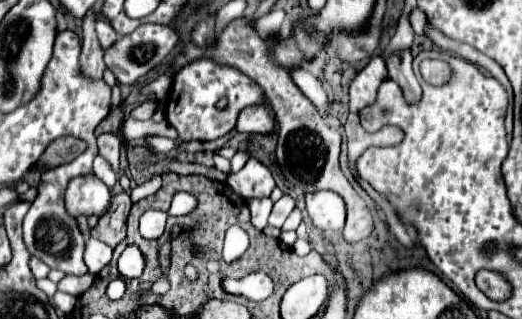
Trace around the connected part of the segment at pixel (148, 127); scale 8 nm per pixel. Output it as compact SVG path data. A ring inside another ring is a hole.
M127 117L127 121L123 125L125 125L127 141L131 141L133 145L143 143L143 139L147 139L151 135L161 135L161 137L169 137L169 139L177 137L175 129L167 121L155 123L155 121L137 121L133 117Z

